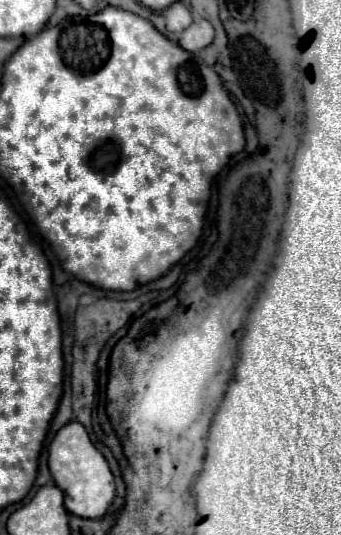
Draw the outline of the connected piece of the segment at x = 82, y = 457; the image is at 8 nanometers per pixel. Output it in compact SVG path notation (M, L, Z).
M71 421L59 429L49 445L49 469L57 487L65 493L65 507L69 513L85 519L101 519L115 497L113 473L103 453L91 443L85 427L79 421Z

